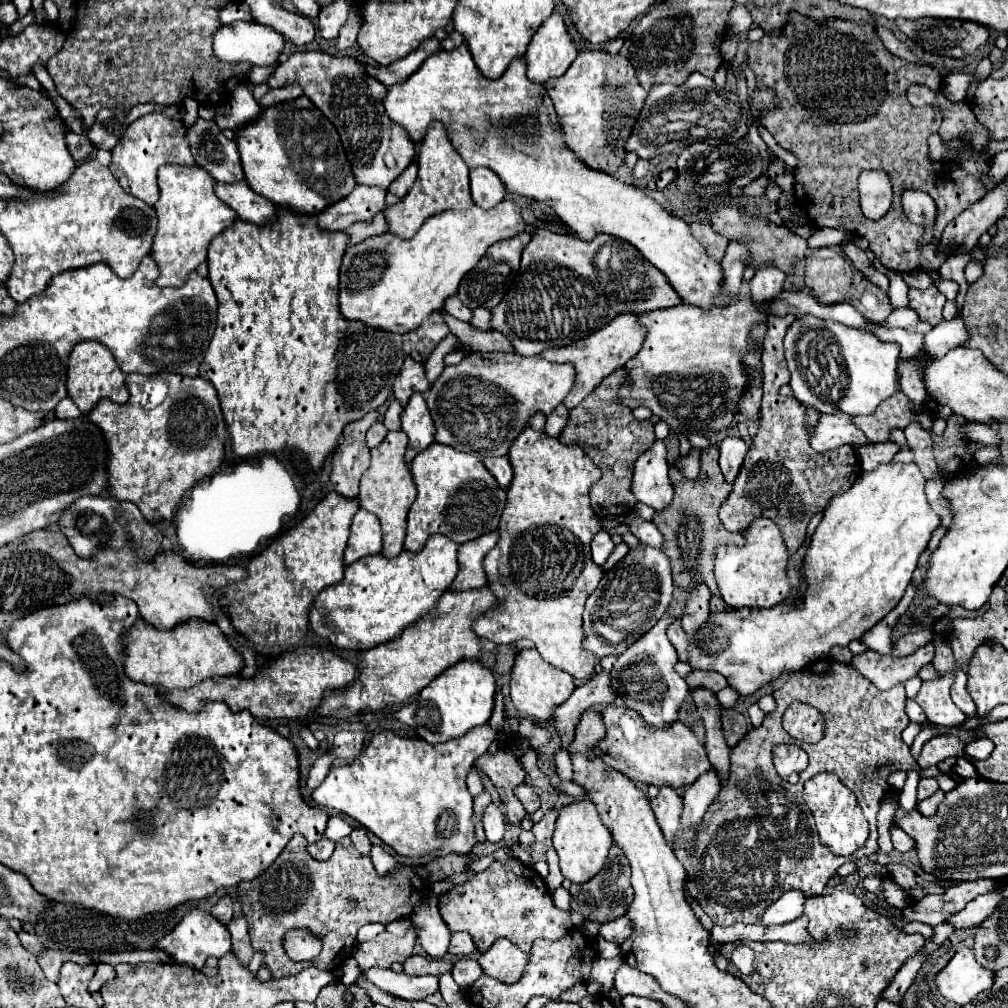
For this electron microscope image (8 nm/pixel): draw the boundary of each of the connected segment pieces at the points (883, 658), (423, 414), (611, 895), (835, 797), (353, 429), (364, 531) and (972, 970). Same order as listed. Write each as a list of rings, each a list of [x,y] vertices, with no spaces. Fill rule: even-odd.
[[[927,643],[919,651],[907,657],[891,657],[891,655],[879,655],[875,651],[865,651],[853,657],[851,665],[863,673],[871,683],[875,683],[877,689],[887,691],[897,683],[903,683],[917,675],[917,671],[931,663],[935,655],[933,643]]]
[[[423,393],[411,395],[407,407],[401,413],[401,429],[409,437],[409,445],[405,453],[407,463],[411,463],[419,451],[435,443],[435,423],[431,419]]]
[[[615,843],[609,849],[609,859],[611,859],[611,863],[605,865],[591,881],[581,883],[581,885],[573,883],[571,889],[569,889],[569,893],[571,893],[571,911],[581,913],[587,921],[597,921],[597,923],[613,921],[613,919],[625,915],[627,907],[631,905],[633,887],[631,887],[631,881],[629,881],[629,877],[631,877],[629,861]]]
[[[821,773],[821,775],[815,775],[809,781],[805,781],[803,799],[805,799],[809,811],[813,813],[813,819],[815,819],[817,831],[819,831],[819,841],[833,855],[849,857],[855,849],[861,848],[867,841],[869,836],[867,819],[863,817],[863,811],[861,811],[861,807],[857,803],[855,793],[849,787],[845,787],[837,779],[837,775]]]
[[[377,411],[367,413],[363,419],[351,423],[343,431],[343,439],[333,455],[331,483],[333,489],[343,497],[357,497],[359,479],[369,469],[371,449],[365,443],[367,429],[379,419]]]
[[[359,509],[351,523],[351,535],[345,549],[345,565],[351,565],[353,561],[365,555],[381,553],[381,549],[383,549],[383,531],[379,519],[373,513]]]
[[[963,947],[953,955],[947,967],[935,977],[935,983],[945,999],[957,1005],[965,1005],[981,991],[991,989],[993,977],[995,973],[991,969],[977,963],[973,949]]]

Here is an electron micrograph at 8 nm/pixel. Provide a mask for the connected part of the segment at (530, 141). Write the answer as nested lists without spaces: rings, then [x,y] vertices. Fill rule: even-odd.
[[[465,43],[453,51],[441,51],[437,55],[431,55],[431,59],[425,59],[425,63],[405,83],[389,87],[385,109],[395,123],[407,129],[413,141],[423,139],[431,121],[441,121],[451,137],[453,147],[471,169],[489,167],[499,175],[509,193],[547,203],[559,215],[559,219],[583,241],[591,241],[597,233],[609,233],[613,237],[629,241],[651,265],[655,265],[669,279],[671,287],[677,291],[683,303],[691,303],[703,311],[711,311],[713,307],[717,307],[715,299],[723,295],[721,263],[715,263],[715,259],[707,255],[705,247],[691,235],[691,229],[683,219],[669,215],[649,193],[639,187],[621,183],[619,179],[603,171],[587,167],[563,143],[563,127],[555,115],[551,97],[547,97],[545,85],[531,83],[527,79],[525,57],[513,59],[499,79],[489,81],[481,75]]]

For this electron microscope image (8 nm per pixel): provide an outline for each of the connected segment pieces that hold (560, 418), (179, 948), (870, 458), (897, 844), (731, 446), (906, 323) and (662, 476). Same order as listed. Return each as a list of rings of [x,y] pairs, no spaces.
[[[559,405],[559,407],[557,407],[557,409],[547,417],[545,433],[551,435],[551,437],[559,437],[561,431],[563,431],[563,425],[567,425],[569,413],[571,413],[571,409],[567,409],[565,405]]]
[[[193,909],[179,921],[179,925],[171,933],[167,933],[163,939],[159,939],[155,943],[155,947],[169,953],[175,959],[175,963],[189,965],[193,969],[201,969],[205,965],[207,957],[211,957],[211,955],[223,957],[227,951],[231,951],[231,935],[225,929],[225,925],[219,923],[219,919],[215,919],[211,913]]]
[[[873,443],[873,445],[867,445],[867,447],[857,447],[857,455],[859,455],[859,461],[861,461],[861,467],[865,471],[871,471],[875,469],[879,463],[883,461],[889,461],[893,459],[897,453],[899,453],[899,445],[897,443]]]
[[[897,825],[891,827],[890,834],[893,847],[895,847],[899,853],[905,853],[905,851],[915,849],[915,841],[913,841],[905,831],[897,827]]]
[[[725,437],[719,445],[719,451],[721,451],[721,457],[719,457],[719,467],[725,475],[725,481],[729,487],[733,487],[737,475],[739,475],[739,469],[741,469],[741,463],[745,459],[745,453],[747,453],[747,445],[743,443],[743,439],[739,437]]]
[[[903,307],[903,309],[895,309],[887,317],[885,323],[889,327],[911,327],[911,325],[917,325],[919,323],[919,315],[911,307]]]
[[[655,441],[637,461],[631,491],[639,503],[651,505],[662,511],[673,499],[673,487],[669,481],[667,447],[663,441]]]

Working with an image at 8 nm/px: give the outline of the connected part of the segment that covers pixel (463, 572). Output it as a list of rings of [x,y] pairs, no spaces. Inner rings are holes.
[[[495,529],[459,547],[459,573],[455,581],[451,583],[451,589],[465,591],[465,589],[487,585],[487,575],[483,571],[483,559],[495,547],[497,541],[499,541],[499,531]]]

